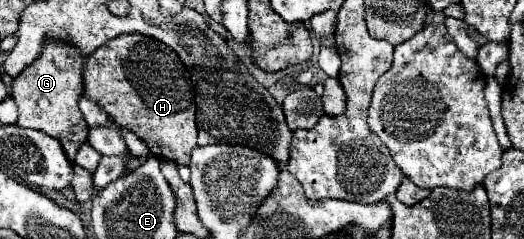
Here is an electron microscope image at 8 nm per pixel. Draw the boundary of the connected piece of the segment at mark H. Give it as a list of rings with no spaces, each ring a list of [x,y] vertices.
[[[138,33],[118,35],[88,57],[82,79],[84,95],[96,101],[116,125],[142,137],[160,159],[190,165],[198,131],[194,87],[184,63],[168,45]]]

